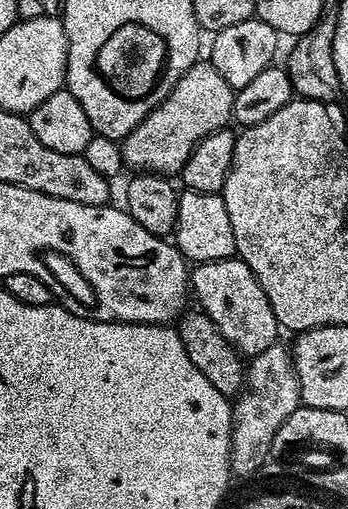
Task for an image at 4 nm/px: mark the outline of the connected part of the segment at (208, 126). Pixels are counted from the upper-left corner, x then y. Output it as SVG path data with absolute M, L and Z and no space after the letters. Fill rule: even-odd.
M200 59L172 87L172 91L149 115L123 137L122 159L134 171L159 175L181 174L188 155L208 136L223 128L234 112L235 89L224 83L224 75L209 60Z

